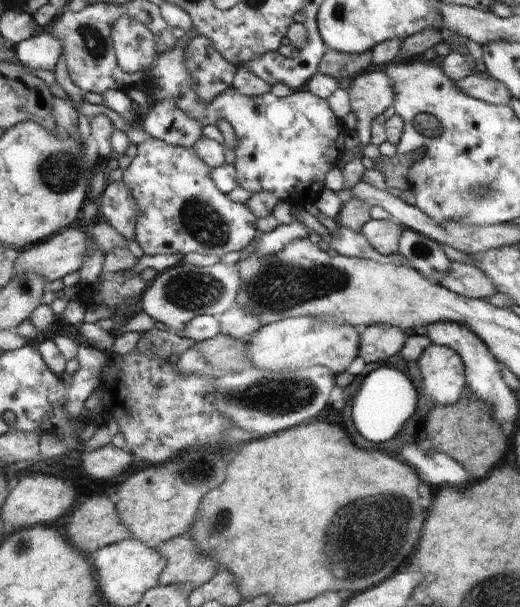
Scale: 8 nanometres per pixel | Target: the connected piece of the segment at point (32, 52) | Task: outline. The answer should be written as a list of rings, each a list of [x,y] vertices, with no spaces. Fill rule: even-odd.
[[[43,32],[21,42],[17,50],[17,58],[25,66],[51,72],[63,53],[61,42],[54,35]]]

